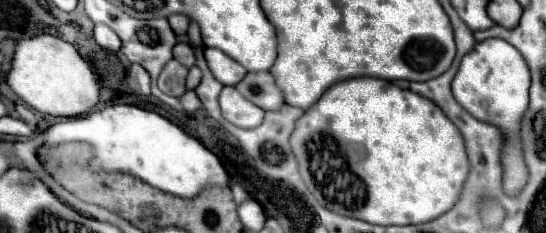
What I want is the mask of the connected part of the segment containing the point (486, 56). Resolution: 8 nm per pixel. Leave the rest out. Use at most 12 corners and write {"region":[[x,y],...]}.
{"region":[[504,39],[470,51],[454,99],[504,131],[504,191],[522,168],[530,69]]}

